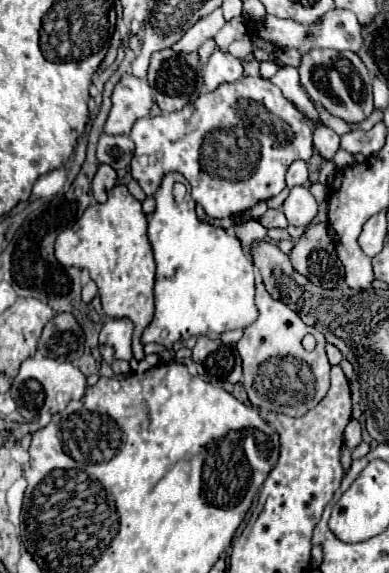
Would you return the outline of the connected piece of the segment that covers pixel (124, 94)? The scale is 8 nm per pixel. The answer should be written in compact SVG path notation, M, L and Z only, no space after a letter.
M122 75L114 93L112 93L112 109L104 125L104 133L108 135L128 135L134 121L142 119L150 113L152 107L152 89L144 79L136 79L134 75Z

